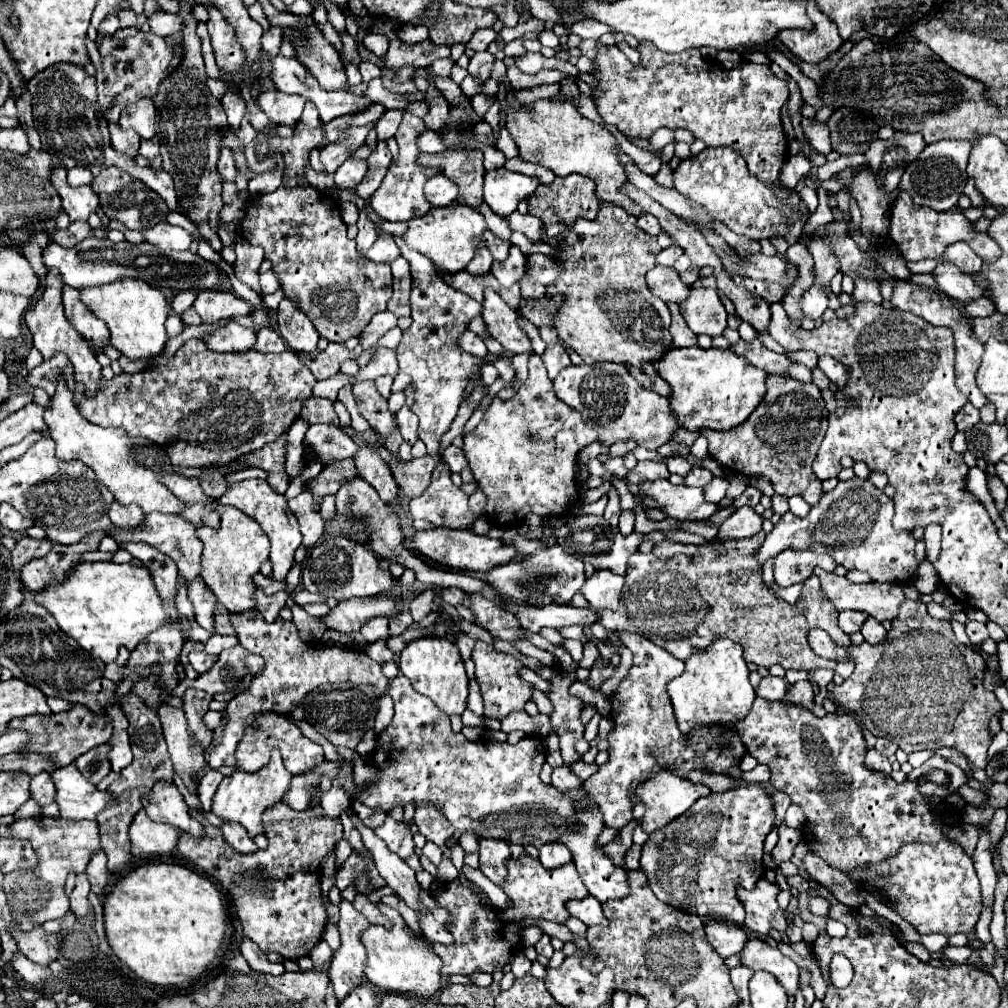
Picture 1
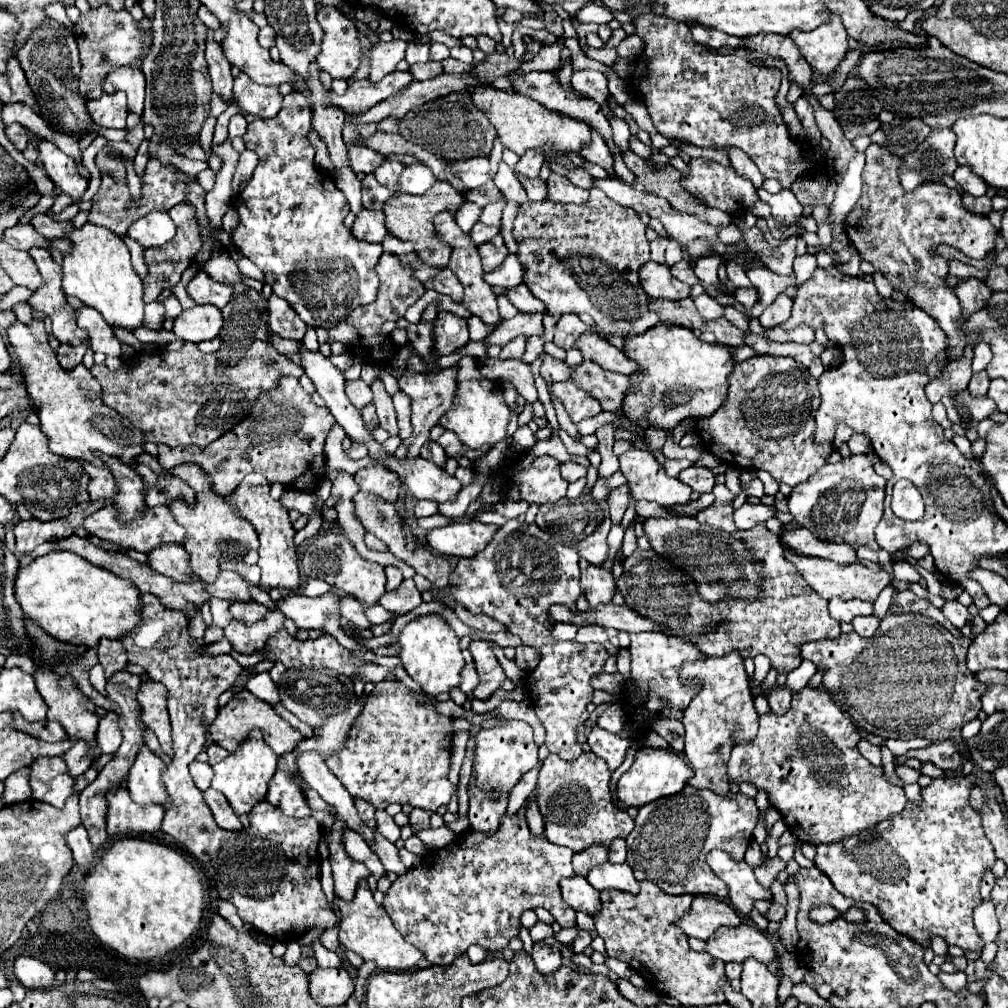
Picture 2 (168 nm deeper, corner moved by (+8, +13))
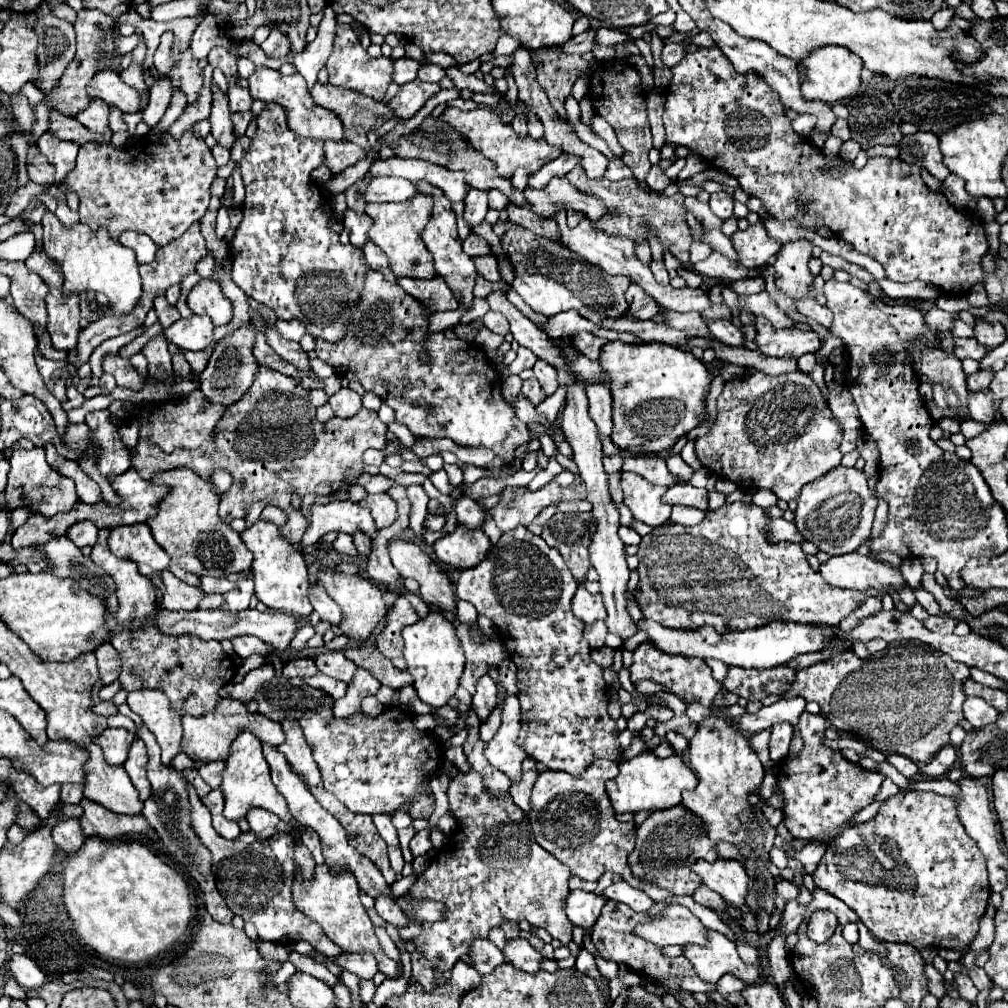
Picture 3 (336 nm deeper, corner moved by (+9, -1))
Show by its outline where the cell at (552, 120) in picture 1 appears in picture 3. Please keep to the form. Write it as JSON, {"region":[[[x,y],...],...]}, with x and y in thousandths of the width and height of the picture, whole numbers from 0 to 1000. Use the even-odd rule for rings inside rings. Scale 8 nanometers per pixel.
{"region":[[[442,107],[437,117],[444,125],[452,127],[470,147],[478,149],[478,153],[492,163],[496,175],[508,175],[512,167],[520,167],[526,173],[526,169],[532,169],[534,165],[538,165],[546,157],[554,157],[558,153],[556,145],[548,145],[540,137],[538,139],[528,139],[526,135],[522,135],[522,137],[514,135],[510,131],[508,123],[500,123],[494,113],[490,113],[482,107],[474,107],[474,109],[468,109],[468,111],[458,111],[454,107]]]}

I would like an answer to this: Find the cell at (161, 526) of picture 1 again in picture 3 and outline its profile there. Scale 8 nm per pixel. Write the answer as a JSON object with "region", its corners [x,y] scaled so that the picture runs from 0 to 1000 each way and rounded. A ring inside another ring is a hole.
{"region":[[[77,518],[69,524],[69,536],[77,542],[77,544],[83,544],[83,542],[93,542],[95,540],[95,532],[97,532],[97,524],[91,520],[91,518]]]}

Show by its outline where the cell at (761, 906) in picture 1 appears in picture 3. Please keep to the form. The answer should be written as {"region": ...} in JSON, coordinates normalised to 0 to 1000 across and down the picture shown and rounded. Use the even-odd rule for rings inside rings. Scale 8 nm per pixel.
{"region":[[[712,853],[712,855],[688,855],[687,863],[694,867],[696,875],[712,885],[720,895],[724,895],[730,901],[736,901],[740,897],[742,889],[742,875],[744,869],[740,867],[738,859],[732,853]]]}

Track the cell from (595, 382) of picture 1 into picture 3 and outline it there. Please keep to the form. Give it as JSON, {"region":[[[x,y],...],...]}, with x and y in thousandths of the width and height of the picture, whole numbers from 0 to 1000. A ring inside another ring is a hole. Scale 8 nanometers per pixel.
{"region":[[[534,357],[532,361],[530,361],[530,373],[532,373],[532,377],[536,379],[536,383],[538,383],[538,387],[542,389],[542,393],[546,393],[546,391],[550,391],[550,387],[554,385],[554,377],[552,377],[552,367],[546,361],[542,361],[540,357]]]}

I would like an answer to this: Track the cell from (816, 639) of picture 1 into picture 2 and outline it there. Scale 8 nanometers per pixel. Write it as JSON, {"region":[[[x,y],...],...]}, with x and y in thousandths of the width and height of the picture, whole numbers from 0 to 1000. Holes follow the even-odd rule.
{"region":[[[880,609],[864,633],[854,633],[852,629],[844,627],[830,635],[801,637],[795,643],[795,653],[805,655],[811,665],[816,667],[816,683],[826,688],[824,692],[834,698],[836,706],[840,706],[842,712],[852,714],[854,724],[874,732],[920,732],[926,736],[955,736],[953,720],[971,708],[973,688],[977,687],[977,679],[969,677],[957,661],[961,639],[963,633],[947,633],[934,619],[920,611]]]}

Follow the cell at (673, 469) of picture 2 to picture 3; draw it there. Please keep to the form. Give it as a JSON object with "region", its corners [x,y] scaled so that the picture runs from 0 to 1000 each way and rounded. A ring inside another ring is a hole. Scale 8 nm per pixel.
{"region":[[[621,452],[617,466],[641,472],[651,482],[663,484],[671,480],[671,474],[661,464],[661,456],[657,452]]]}

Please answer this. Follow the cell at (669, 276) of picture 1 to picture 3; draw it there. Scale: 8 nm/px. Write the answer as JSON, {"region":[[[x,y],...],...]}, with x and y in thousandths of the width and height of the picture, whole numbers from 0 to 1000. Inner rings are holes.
{"region":[[[629,280],[623,284],[619,294],[625,300],[625,312],[629,315],[633,315],[633,317],[645,317],[645,315],[649,315],[655,310],[653,300],[645,292],[641,292],[637,288],[637,284],[633,284]]]}

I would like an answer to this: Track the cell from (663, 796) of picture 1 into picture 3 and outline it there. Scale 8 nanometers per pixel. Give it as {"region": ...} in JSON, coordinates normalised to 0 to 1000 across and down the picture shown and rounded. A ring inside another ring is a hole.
{"region":[[[637,746],[629,750],[627,754],[617,754],[613,758],[615,766],[609,774],[601,778],[603,790],[607,794],[607,800],[613,808],[617,806],[643,806],[643,804],[657,804],[657,802],[667,802],[677,796],[677,786],[679,784],[688,784],[690,772],[688,766],[677,756],[673,748],[665,752],[651,752],[647,746]]]}

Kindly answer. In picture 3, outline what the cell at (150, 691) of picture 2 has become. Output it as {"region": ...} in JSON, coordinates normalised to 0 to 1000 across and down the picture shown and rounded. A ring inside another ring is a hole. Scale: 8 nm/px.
{"region":[[[157,685],[129,687],[127,700],[141,712],[143,720],[155,730],[161,742],[161,758],[169,760],[171,752],[179,746],[179,710],[173,708],[173,704],[169,704],[169,696],[165,696],[165,690]]]}

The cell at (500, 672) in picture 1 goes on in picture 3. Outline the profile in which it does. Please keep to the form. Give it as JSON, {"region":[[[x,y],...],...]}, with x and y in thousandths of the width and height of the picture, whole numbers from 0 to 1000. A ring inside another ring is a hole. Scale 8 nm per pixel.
{"region":[[[478,671],[472,677],[472,688],[468,690],[468,704],[472,706],[472,710],[476,712],[476,716],[482,716],[484,708],[490,704],[492,700],[492,688],[494,683],[488,677],[486,671]]]}

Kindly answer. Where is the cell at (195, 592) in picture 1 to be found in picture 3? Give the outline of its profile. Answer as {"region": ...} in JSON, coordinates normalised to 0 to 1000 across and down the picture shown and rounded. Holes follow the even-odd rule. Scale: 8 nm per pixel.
{"region":[[[147,520],[117,522],[109,528],[107,540],[113,550],[133,556],[137,560],[139,569],[145,573],[159,573],[159,569],[167,565],[169,552],[151,534]]]}

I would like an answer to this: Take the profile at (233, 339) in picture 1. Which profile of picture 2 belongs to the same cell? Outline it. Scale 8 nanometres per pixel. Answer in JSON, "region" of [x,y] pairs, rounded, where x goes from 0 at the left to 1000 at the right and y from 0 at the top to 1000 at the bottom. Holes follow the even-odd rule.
{"region":[[[207,302],[191,304],[188,308],[182,308],[172,321],[172,329],[186,337],[186,339],[199,339],[199,337],[209,337],[217,331],[221,323],[221,313],[219,308]]]}

